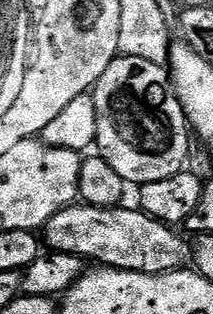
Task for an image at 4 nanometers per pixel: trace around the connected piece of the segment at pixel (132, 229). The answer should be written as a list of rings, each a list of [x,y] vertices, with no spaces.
[[[74,202],[59,210],[59,214],[45,224],[44,243],[54,252],[75,254],[89,262],[97,260],[93,262],[107,268],[152,276],[184,269],[190,263],[190,241],[185,241],[186,237],[176,227],[159,222],[136,207],[125,207],[96,208],[84,202]]]

